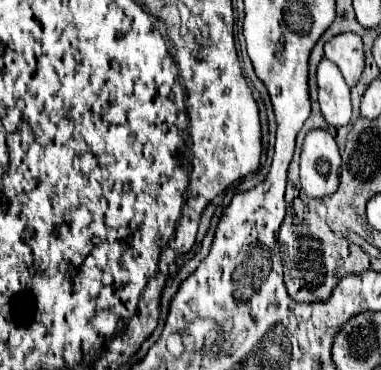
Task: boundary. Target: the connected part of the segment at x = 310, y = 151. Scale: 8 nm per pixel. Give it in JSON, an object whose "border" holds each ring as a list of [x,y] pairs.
{"border":[[[311,130],[301,152],[301,188],[309,198],[325,198],[339,186],[341,154],[325,130]]]}

